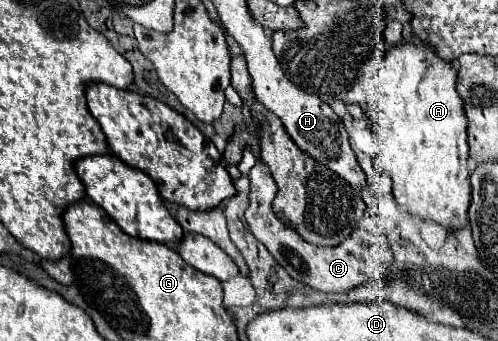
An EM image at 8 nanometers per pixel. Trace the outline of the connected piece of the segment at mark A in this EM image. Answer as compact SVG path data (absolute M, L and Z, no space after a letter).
M401 42L401 46L393 46L387 50L385 54L385 60L383 60L383 68L373 76L373 102L367 116L371 118L373 122L373 132L377 134L379 138L379 144L381 144L381 150L379 150L379 162L383 164L385 172L391 176L393 180L393 196L399 204L405 204L409 208L409 212L417 218L423 218L423 220L435 220L437 224L449 228L449 230L459 230L463 226L467 226L467 208L469 208L469 202L471 202L471 184L469 184L469 172L467 172L467 156L469 156L469 146L467 146L467 118L465 118L465 110L463 110L463 98L457 94L457 70L437 58L437 52L429 46L429 44L415 44L415 42Z

